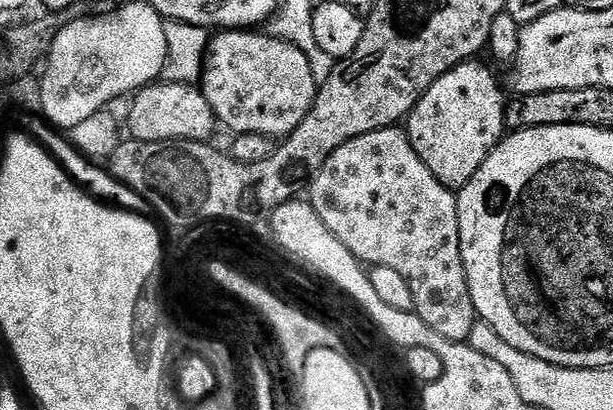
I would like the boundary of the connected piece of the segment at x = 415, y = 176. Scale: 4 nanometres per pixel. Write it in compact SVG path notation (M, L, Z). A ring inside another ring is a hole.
M388 128L377 132L369 132L366 138L358 138L341 148L337 148L337 152L333 152L333 156L329 156L329 160L323 165L323 169L311 179L309 201L312 208L317 212L317 216L321 216L325 228L329 228L329 232L333 232L333 236L337 236L337 240L341 240L341 244L345 244L345 248L349 248L349 252L353 252L353 256L359 259L360 262L368 267L393 268L401 276L405 276L409 288L413 288L413 296L415 297L414 313L419 314L421 320L425 320L425 324L429 324L429 328L433 328L433 332L445 336L445 340L453 340L454 342L467 342L470 339L477 321L477 315L473 304L473 296L469 296L469 284L461 260L459 200L456 191L442 186L437 180L437 176L433 176L433 172L429 172L429 168L425 168L425 164L421 164L421 156L417 156L417 152L413 152L411 142L402 129Z

